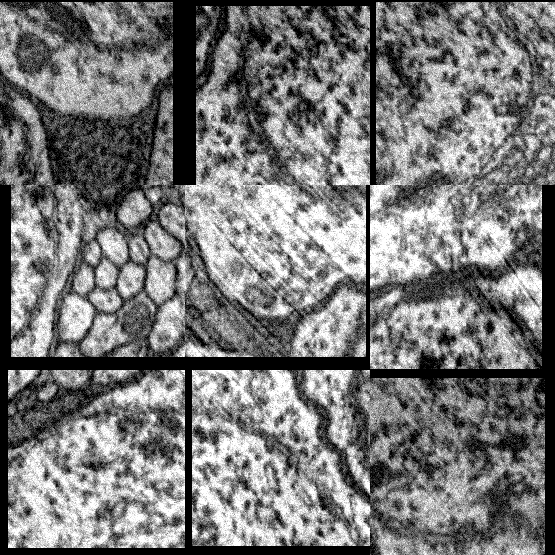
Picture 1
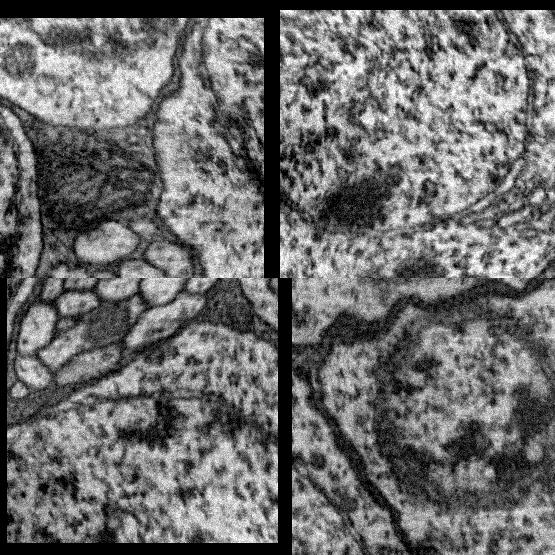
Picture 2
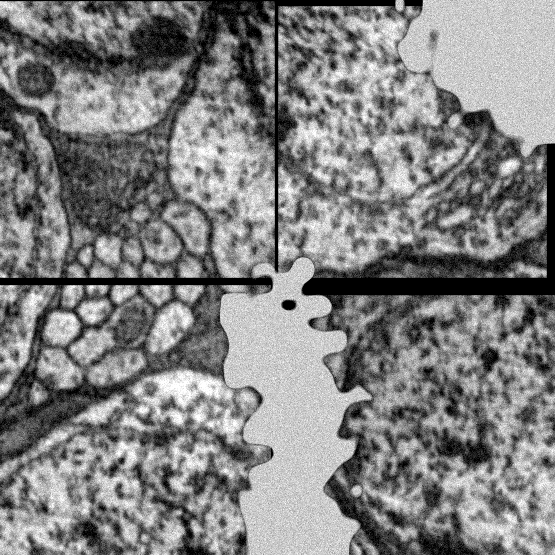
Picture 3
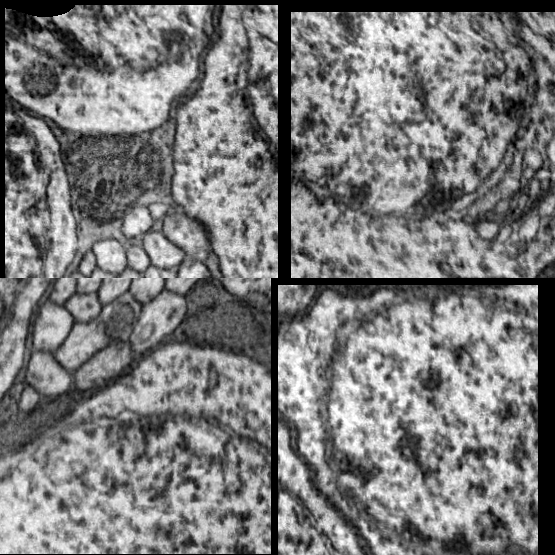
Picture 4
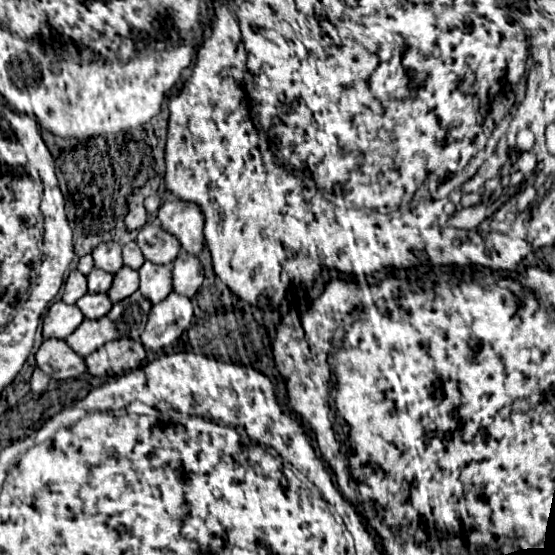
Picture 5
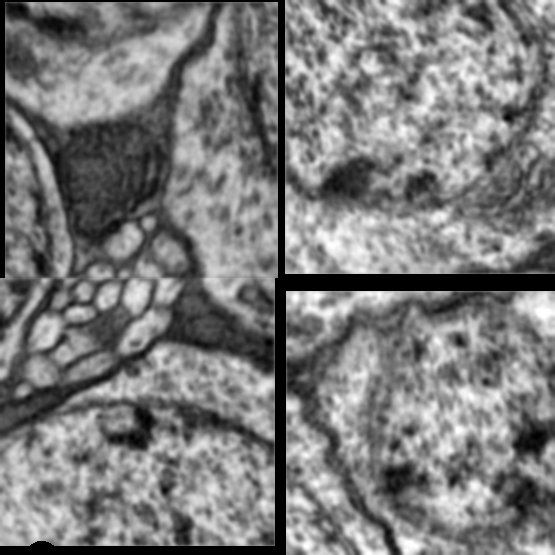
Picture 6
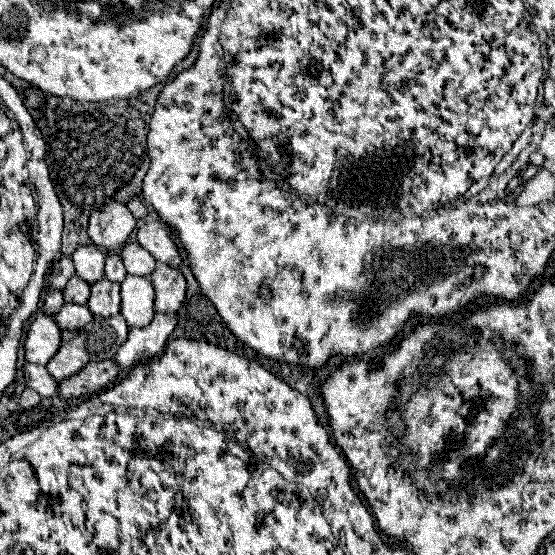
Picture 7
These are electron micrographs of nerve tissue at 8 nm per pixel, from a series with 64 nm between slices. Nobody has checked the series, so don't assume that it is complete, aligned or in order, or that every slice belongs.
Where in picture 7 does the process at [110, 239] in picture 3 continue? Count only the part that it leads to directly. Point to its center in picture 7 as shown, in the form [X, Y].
[89, 262]

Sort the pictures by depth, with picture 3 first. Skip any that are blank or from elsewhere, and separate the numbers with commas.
3, 5, 4, 1, 6, 2, 7

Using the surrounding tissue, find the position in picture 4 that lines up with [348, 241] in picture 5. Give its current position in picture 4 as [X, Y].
[368, 244]

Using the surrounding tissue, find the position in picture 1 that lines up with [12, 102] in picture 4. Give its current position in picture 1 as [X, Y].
[3, 84]

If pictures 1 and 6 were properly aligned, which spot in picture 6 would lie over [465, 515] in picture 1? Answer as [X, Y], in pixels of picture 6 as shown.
[489, 523]

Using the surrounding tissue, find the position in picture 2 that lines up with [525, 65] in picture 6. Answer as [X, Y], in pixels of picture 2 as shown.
[508, 79]

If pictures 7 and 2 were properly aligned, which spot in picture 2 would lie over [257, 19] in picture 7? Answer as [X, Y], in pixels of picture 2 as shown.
[231, 38]

